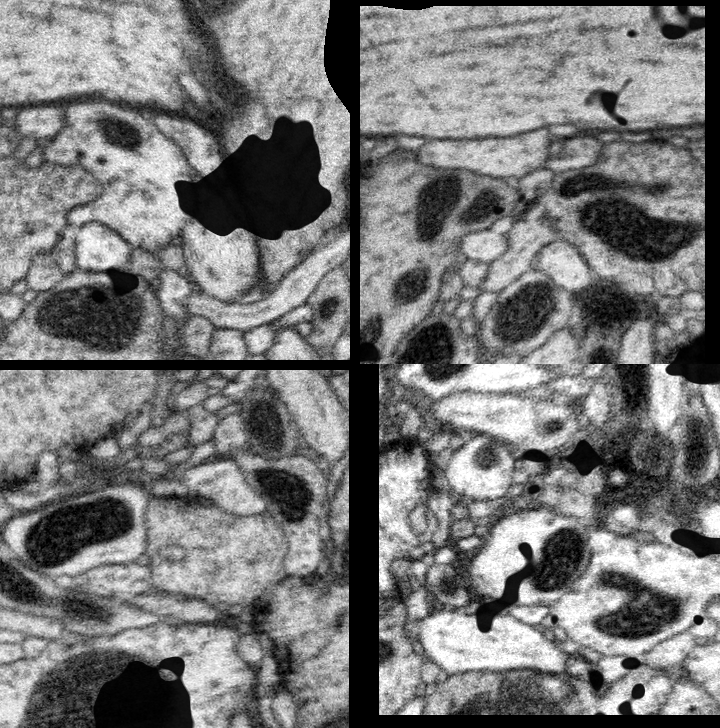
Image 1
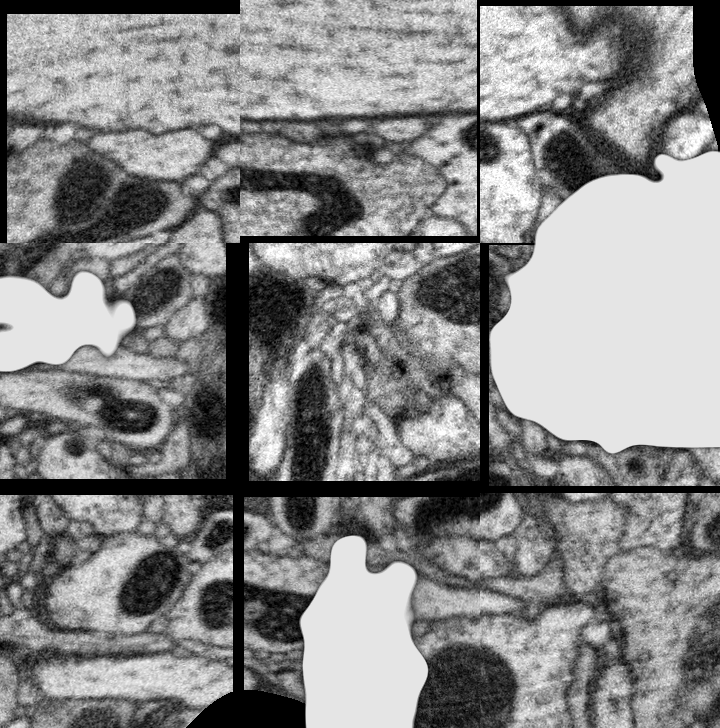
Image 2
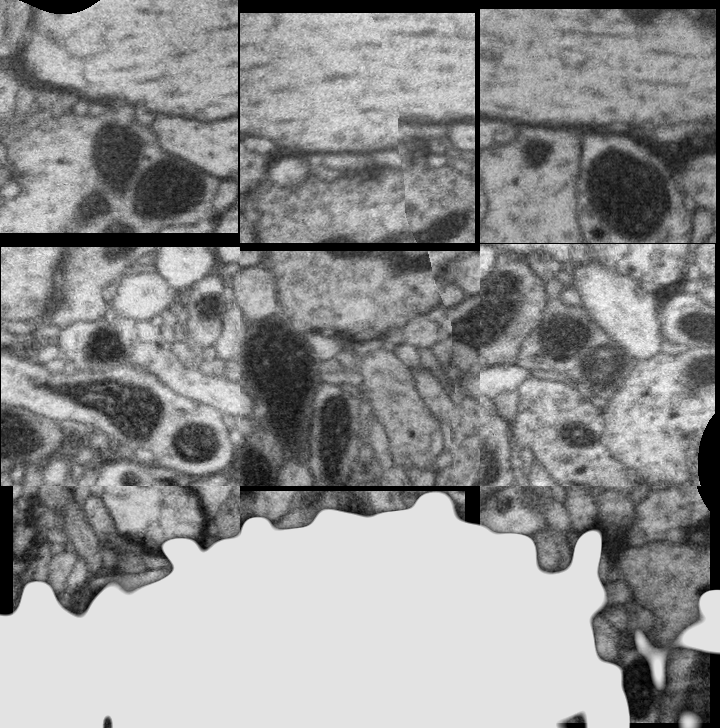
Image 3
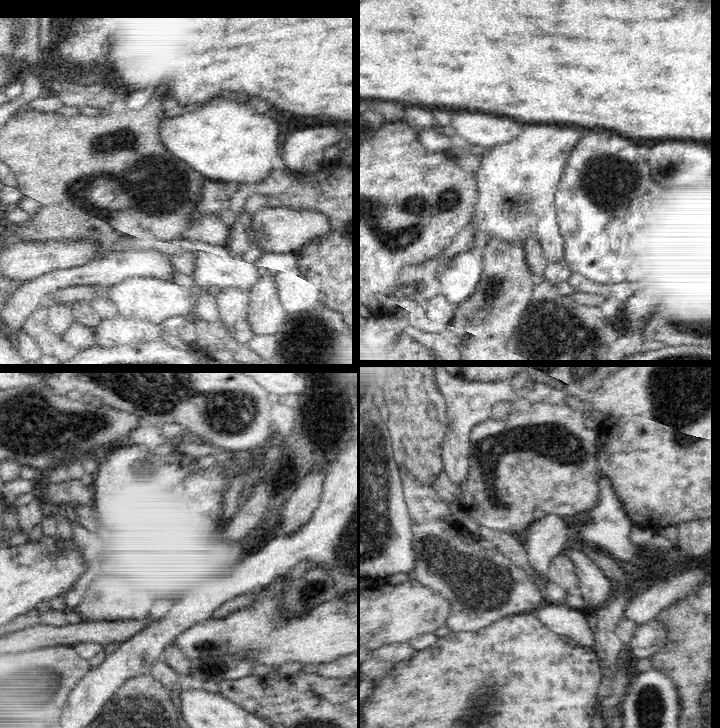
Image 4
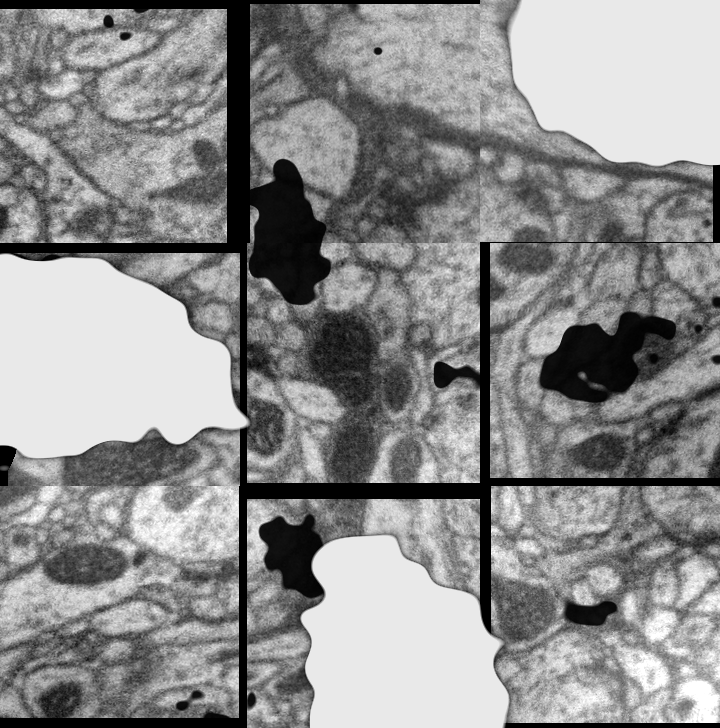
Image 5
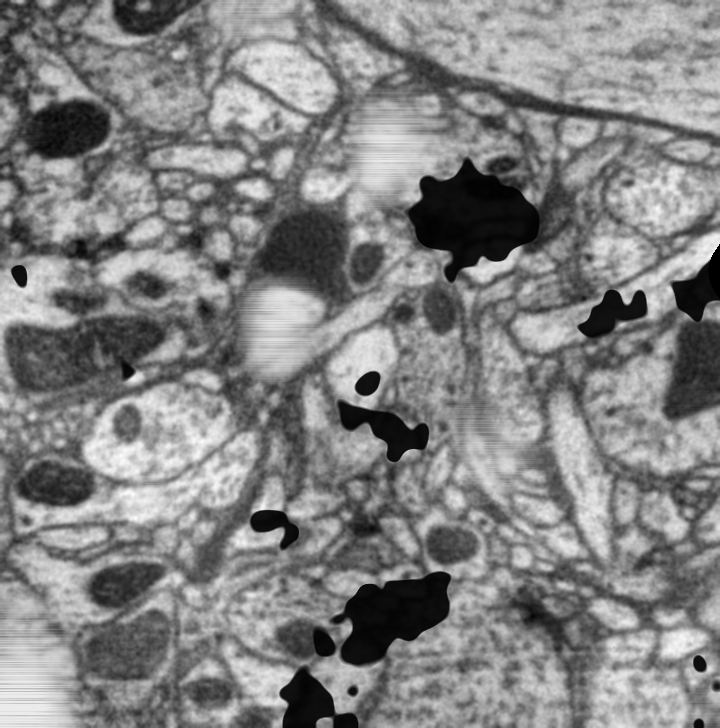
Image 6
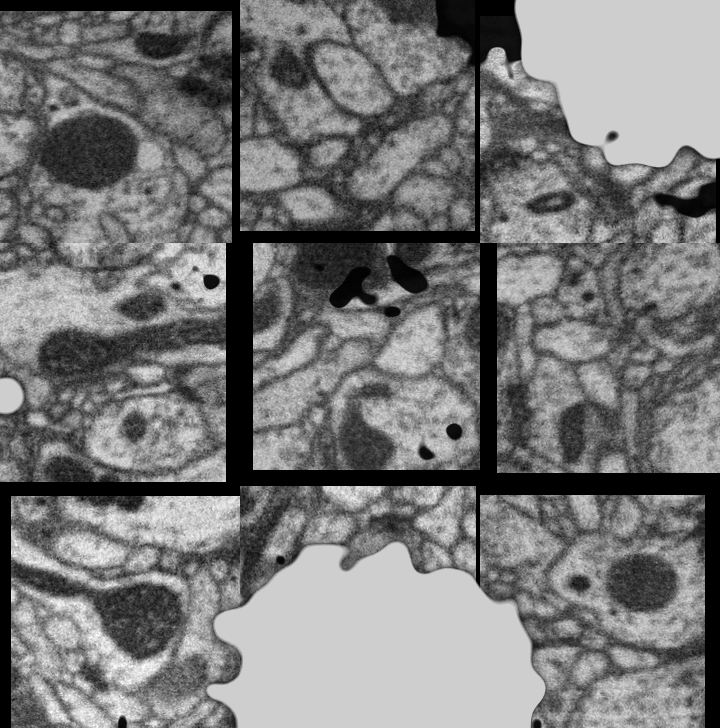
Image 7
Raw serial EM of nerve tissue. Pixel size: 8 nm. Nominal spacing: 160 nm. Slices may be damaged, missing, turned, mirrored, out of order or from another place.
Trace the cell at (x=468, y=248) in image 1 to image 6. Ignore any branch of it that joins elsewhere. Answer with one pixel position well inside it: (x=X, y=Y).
(x=256, y=188)

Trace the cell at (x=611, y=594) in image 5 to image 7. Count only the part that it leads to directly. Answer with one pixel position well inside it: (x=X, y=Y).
(x=511, y=540)

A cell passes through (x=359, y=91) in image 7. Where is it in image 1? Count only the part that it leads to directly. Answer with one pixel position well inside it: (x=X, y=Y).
(x=503, y=157)

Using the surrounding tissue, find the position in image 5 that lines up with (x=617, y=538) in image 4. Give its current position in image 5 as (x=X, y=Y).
(x=656, y=553)

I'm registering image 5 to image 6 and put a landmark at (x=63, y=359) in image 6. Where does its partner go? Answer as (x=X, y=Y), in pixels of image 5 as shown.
(x=127, y=466)

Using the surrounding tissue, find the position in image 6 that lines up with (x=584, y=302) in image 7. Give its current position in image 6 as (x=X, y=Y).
(x=533, y=283)

